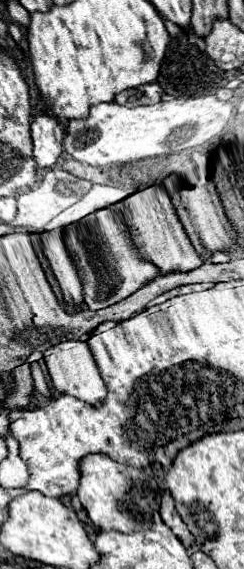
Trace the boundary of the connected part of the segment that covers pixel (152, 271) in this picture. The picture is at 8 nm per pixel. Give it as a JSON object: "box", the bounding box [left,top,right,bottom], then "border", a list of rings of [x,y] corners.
{"box":[67,209,161,309],"border":[[[111,209],[95,211],[81,221],[69,225],[67,229],[67,247],[73,253],[81,277],[85,275],[85,303],[89,309],[105,309],[141,289],[147,281],[153,281],[161,275],[153,263],[141,259],[141,253],[131,241],[129,229],[123,221],[123,215]]]}

